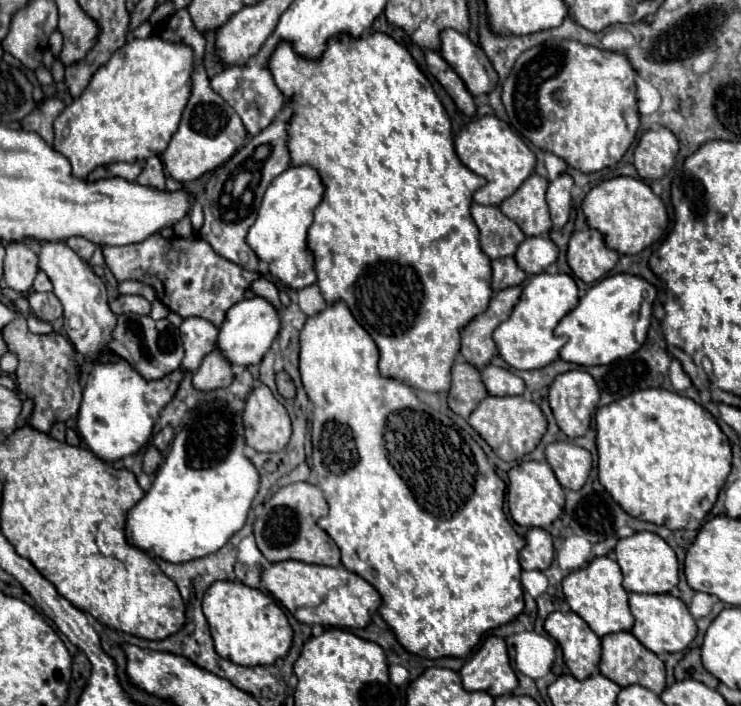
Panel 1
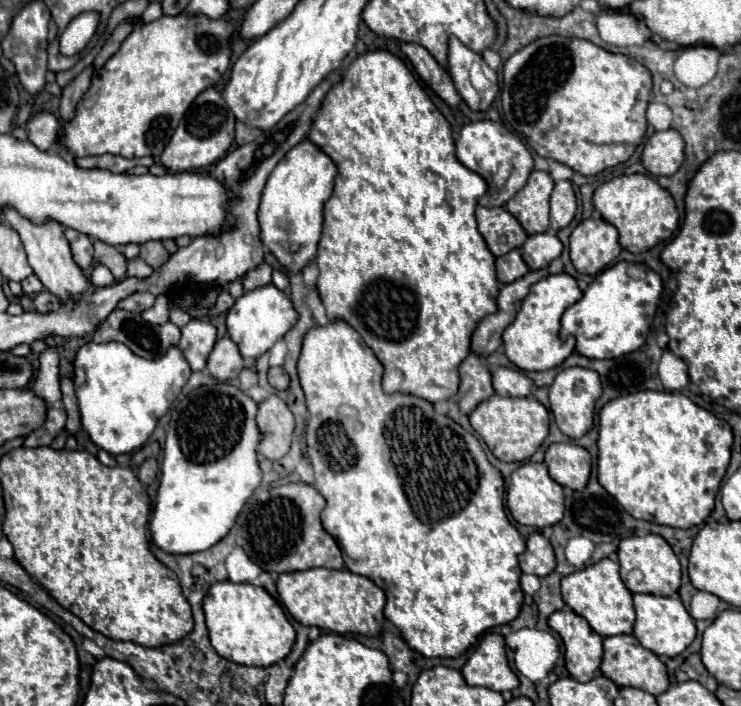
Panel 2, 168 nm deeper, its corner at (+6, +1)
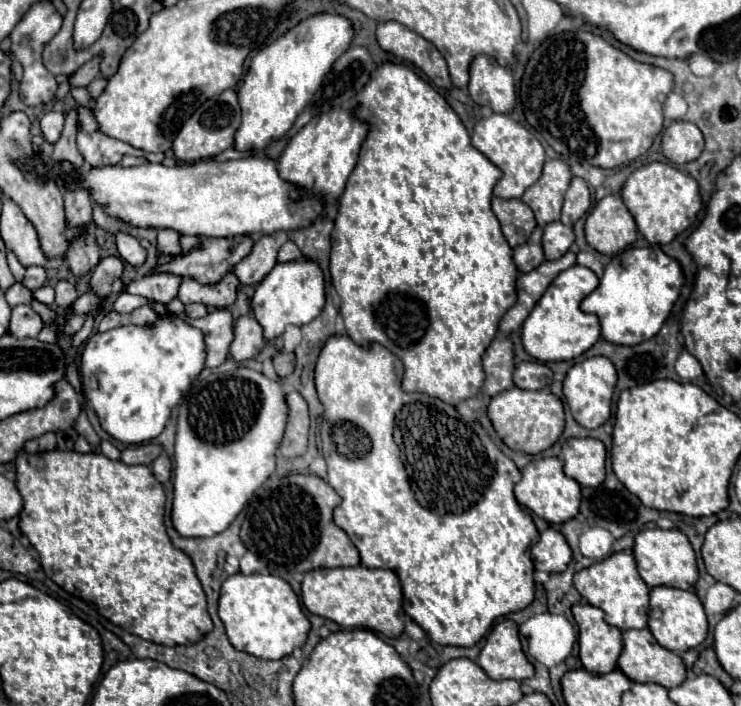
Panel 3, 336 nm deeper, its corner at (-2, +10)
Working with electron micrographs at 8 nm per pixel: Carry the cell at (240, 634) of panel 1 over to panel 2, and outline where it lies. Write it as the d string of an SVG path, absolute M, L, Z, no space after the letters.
M214 583L204 597L204 613L210 631L210 643L216 653L240 665L270 667L290 653L296 639L296 631L282 605L264 587L250 583Z

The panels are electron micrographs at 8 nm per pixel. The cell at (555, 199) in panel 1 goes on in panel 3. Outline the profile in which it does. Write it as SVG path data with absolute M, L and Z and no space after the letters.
M572 178L570 188L564 194L562 220L566 226L572 226L580 216L584 216L590 208L590 190L582 178Z

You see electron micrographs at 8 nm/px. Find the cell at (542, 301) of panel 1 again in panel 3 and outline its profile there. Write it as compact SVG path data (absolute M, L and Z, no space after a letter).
M570 266L568 270L560 272L552 284L546 288L542 298L536 302L534 310L522 324L522 346L524 350L540 360L540 362L558 362L558 360L572 360L584 354L598 338L600 338L600 324L598 318L592 314L584 314L580 310L580 302L598 286L598 278L590 268L584 266Z

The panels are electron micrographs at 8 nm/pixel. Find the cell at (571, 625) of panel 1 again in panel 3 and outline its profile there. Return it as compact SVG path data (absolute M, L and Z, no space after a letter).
M586 602L572 606L572 614L578 624L580 660L584 668L592 674L606 674L614 670L622 650L622 632L604 622L604 612L600 608Z

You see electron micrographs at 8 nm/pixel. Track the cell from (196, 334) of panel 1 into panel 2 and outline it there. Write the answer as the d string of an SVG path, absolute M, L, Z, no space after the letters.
M190 319L190 323L182 327L182 337L178 345L184 351L192 371L202 371L206 367L214 343L216 327L208 319Z

